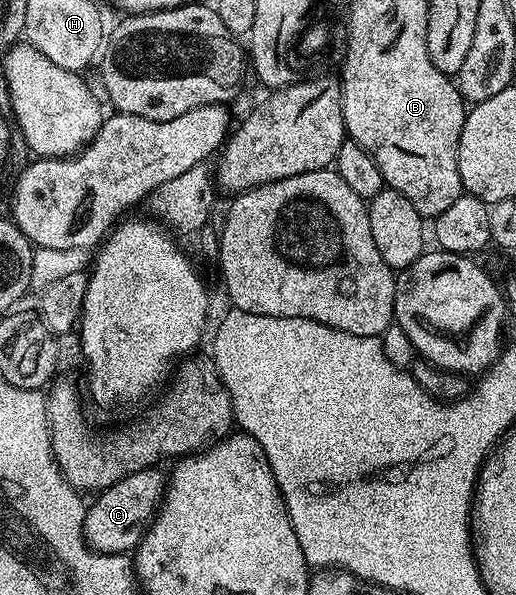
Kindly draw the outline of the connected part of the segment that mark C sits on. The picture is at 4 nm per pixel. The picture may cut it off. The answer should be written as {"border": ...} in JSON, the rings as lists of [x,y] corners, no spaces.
{"border":[[[146,468],[138,470],[136,473],[129,474],[128,477],[122,478],[108,488],[95,494],[92,502],[86,508],[86,516],[84,517],[84,531],[86,533],[86,542],[96,551],[108,553],[109,555],[123,555],[130,553],[137,548],[146,536],[146,530],[153,523],[155,515],[158,514],[158,508],[161,507],[165,490],[168,486],[167,476],[163,475],[161,468]]]}

